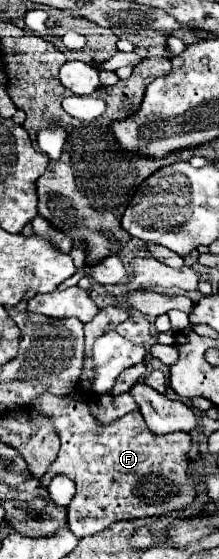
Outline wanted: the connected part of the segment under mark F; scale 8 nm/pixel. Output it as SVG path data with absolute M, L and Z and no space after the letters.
M39 395L31 401L31 407L51 421L61 441L55 463L41 477L43 485L49 485L51 475L57 473L69 475L77 485L77 493L69 505L69 529L77 537L95 535L121 521L183 511L197 497L197 483L187 455L191 449L191 437L187 433L177 431L155 437L147 431L139 411L103 425L95 419L87 403L81 403L71 395Z

